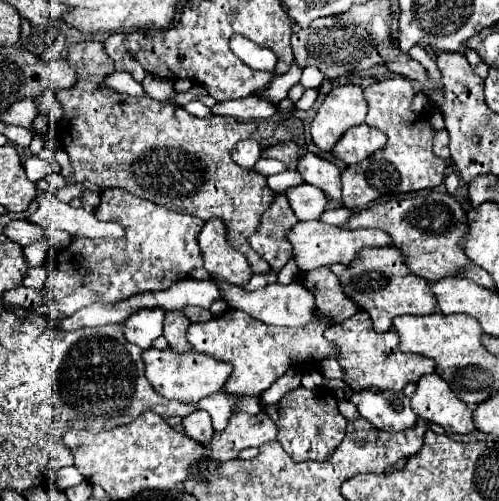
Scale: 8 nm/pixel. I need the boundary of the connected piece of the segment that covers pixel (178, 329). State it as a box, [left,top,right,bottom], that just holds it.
[163,310,191,352]

